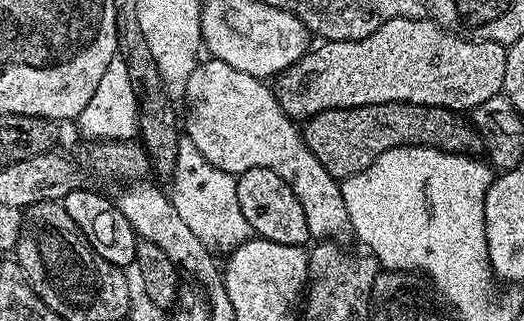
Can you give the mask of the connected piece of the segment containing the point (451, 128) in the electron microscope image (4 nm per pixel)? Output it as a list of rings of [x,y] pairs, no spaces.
[[[411,102],[368,104],[339,110],[325,110],[305,119],[301,127],[307,148],[328,168],[333,178],[345,180],[372,165],[379,154],[397,146],[431,146],[449,154],[477,155],[483,149],[480,136],[457,110]]]

